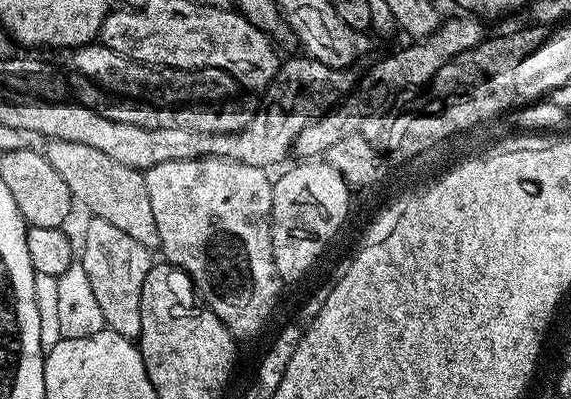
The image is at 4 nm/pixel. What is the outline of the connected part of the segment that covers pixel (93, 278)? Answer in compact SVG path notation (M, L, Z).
M98 217L88 223L85 242L79 245L79 264L87 271L87 280L95 291L105 324L113 333L130 339L140 338L139 303L143 299L143 279L147 279L147 271L155 263L154 254L112 223L103 223Z

